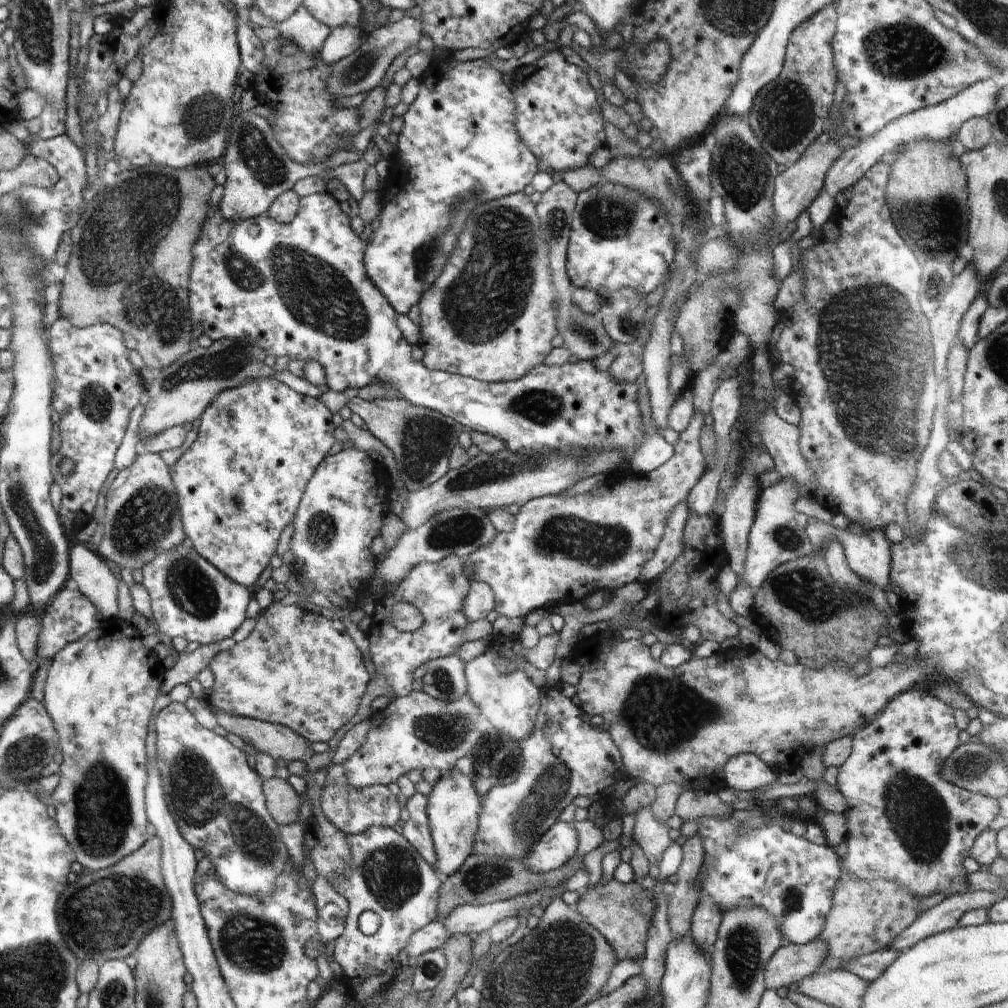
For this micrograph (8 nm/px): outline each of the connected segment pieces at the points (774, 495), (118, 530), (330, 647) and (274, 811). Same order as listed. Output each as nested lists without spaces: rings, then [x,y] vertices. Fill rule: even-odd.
[[[783,478],[782,482],[760,492],[754,524],[752,524],[748,538],[744,574],[742,574],[742,580],[752,590],[758,590],[764,584],[766,576],[780,564],[812,554],[814,551],[805,529],[801,528],[795,520],[797,512],[794,510],[794,502],[798,499],[796,486],[790,478]]]
[[[144,452],[110,482],[102,521],[102,541],[94,549],[116,571],[123,568],[132,572],[142,570],[167,550],[182,544],[185,530],[180,524],[180,502],[172,480],[160,456]]]
[[[274,602],[269,608],[256,617],[256,626],[252,633],[242,642],[238,642],[234,648],[230,650],[220,651],[209,665],[210,673],[213,675],[213,685],[207,692],[207,701],[210,703],[211,708],[214,710],[222,710],[226,714],[232,714],[232,716],[246,716],[249,718],[259,719],[271,724],[278,724],[290,728],[293,732],[296,732],[298,736],[302,736],[306,741],[310,742],[327,742],[332,738],[338,730],[344,725],[350,722],[351,718],[356,714],[358,706],[366,687],[371,680],[368,670],[365,668],[365,662],[362,654],[355,646],[350,634],[346,632],[345,625],[338,619],[328,620],[324,616],[316,616],[312,612],[306,612],[306,609],[301,609],[296,605],[284,606],[279,602]]]
[[[268,778],[265,783],[266,803],[269,804],[269,814],[277,820],[278,825],[298,822],[300,796],[284,778]]]

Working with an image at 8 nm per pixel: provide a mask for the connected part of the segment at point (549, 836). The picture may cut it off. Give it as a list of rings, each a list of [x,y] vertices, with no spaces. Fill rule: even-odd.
[[[558,820],[534,844],[523,862],[532,872],[549,872],[563,866],[577,852],[578,833],[574,821]]]

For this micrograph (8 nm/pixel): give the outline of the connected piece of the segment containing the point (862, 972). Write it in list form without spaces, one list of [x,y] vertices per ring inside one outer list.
[[[890,949],[870,952],[870,954],[862,954],[858,956],[858,958],[852,958],[852,960],[842,968],[842,971],[852,972],[852,974],[856,974],[868,983],[874,982],[874,980],[882,974],[882,970],[898,958],[898,954],[900,954],[900,952]]]

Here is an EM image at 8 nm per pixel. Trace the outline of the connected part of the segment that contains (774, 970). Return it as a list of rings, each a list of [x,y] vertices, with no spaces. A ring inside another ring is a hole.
[[[819,939],[778,948],[765,969],[765,989],[789,988],[802,978],[815,974],[824,964],[827,950],[828,946]]]

